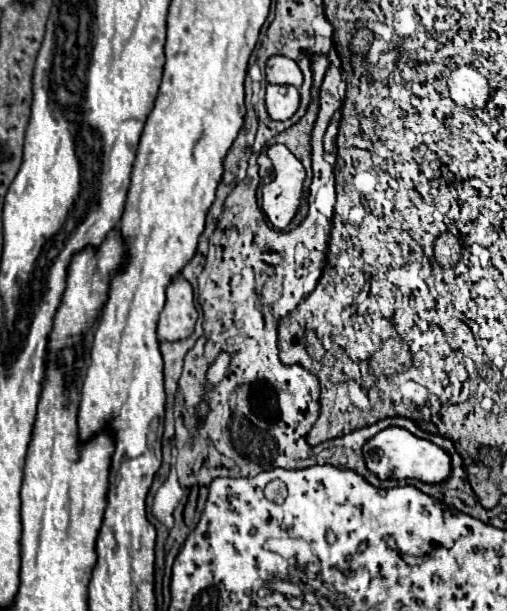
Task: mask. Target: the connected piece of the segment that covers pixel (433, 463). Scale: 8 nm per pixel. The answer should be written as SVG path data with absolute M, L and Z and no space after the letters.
M386 428L378 432L372 440L364 446L364 458L370 472L374 472L380 480L386 478L414 478L428 484L440 484L450 478L452 472L452 460L450 456L432 444L430 440L416 438L404 428Z

